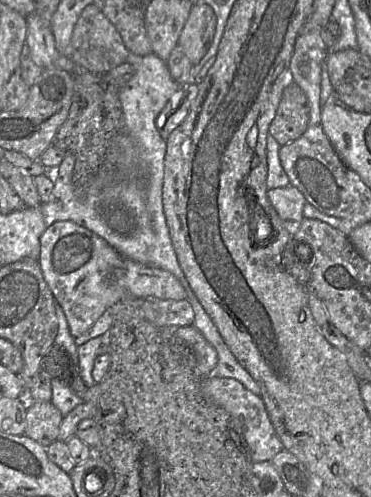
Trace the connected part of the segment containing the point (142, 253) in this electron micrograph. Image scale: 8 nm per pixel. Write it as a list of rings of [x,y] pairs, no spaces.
[[[129,52],[126,61],[133,66],[134,74],[121,88],[119,100],[125,130],[131,141],[128,145],[120,145],[117,166],[113,166],[112,173],[98,175],[87,190],[86,197],[78,197],[72,184],[74,155],[68,153],[57,169],[51,169],[48,175],[54,182],[52,198],[39,205],[44,223],[48,227],[56,221],[73,221],[105,239],[124,257],[173,274],[184,287],[187,294],[186,300],[193,307],[195,318],[192,325],[203,334],[217,352],[218,362],[214,375],[236,379],[252,393],[260,396],[258,384],[236,359],[194,294],[179,264],[163,210],[162,187],[166,141],[158,130],[156,118],[173,95],[177,93],[182,97],[184,87],[172,78],[167,62],[155,54],[139,56]]]

